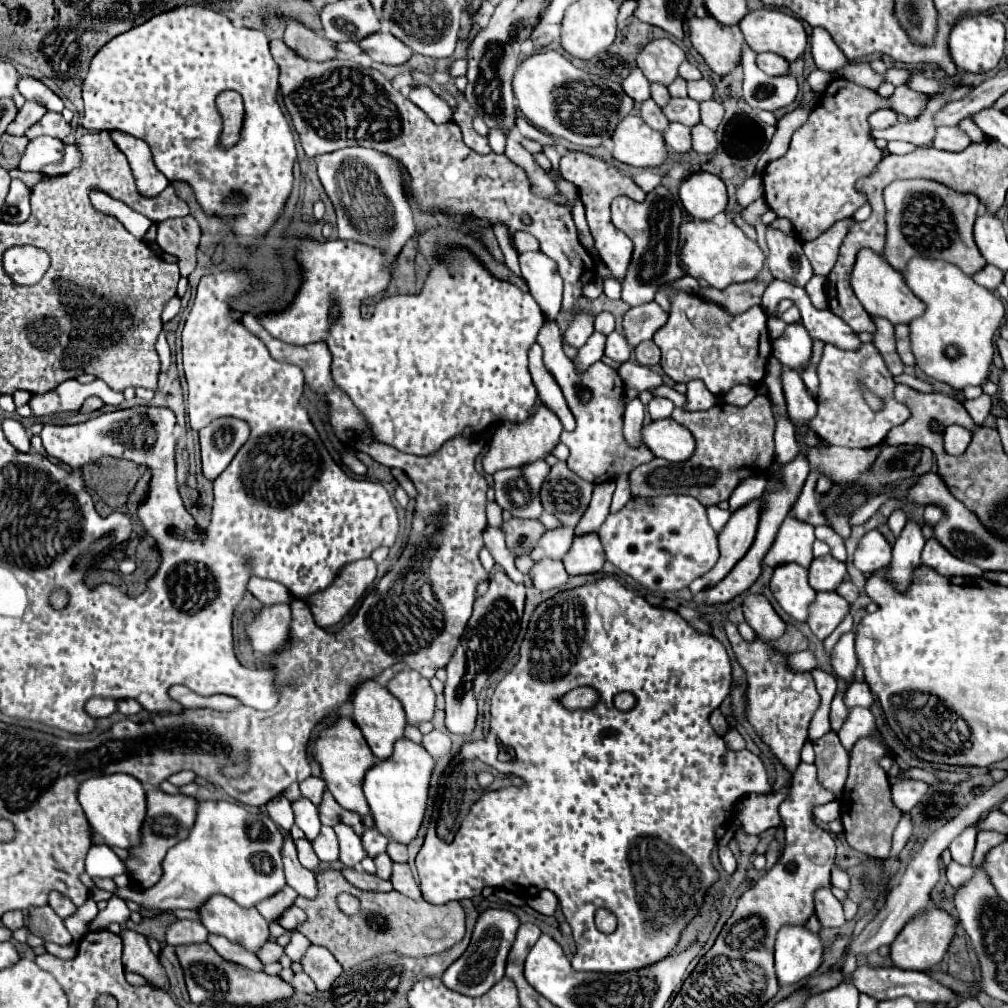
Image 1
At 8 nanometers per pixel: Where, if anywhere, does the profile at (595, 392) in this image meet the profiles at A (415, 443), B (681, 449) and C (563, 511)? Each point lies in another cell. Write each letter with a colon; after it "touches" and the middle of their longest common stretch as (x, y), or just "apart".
A: touches (538, 330)
B: touches (649, 449)
C: touches (577, 474)

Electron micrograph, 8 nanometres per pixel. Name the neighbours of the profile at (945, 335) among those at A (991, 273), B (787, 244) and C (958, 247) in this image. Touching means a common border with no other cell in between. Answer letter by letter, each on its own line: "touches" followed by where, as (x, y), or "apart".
A: touches (981, 285)
B: apart
C: touches (941, 260)

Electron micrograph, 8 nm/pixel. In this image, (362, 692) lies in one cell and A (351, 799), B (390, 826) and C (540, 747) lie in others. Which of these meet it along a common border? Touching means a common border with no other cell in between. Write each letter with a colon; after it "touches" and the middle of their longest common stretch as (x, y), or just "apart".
A: touches (364, 738)
B: touches (392, 750)
C: apart

